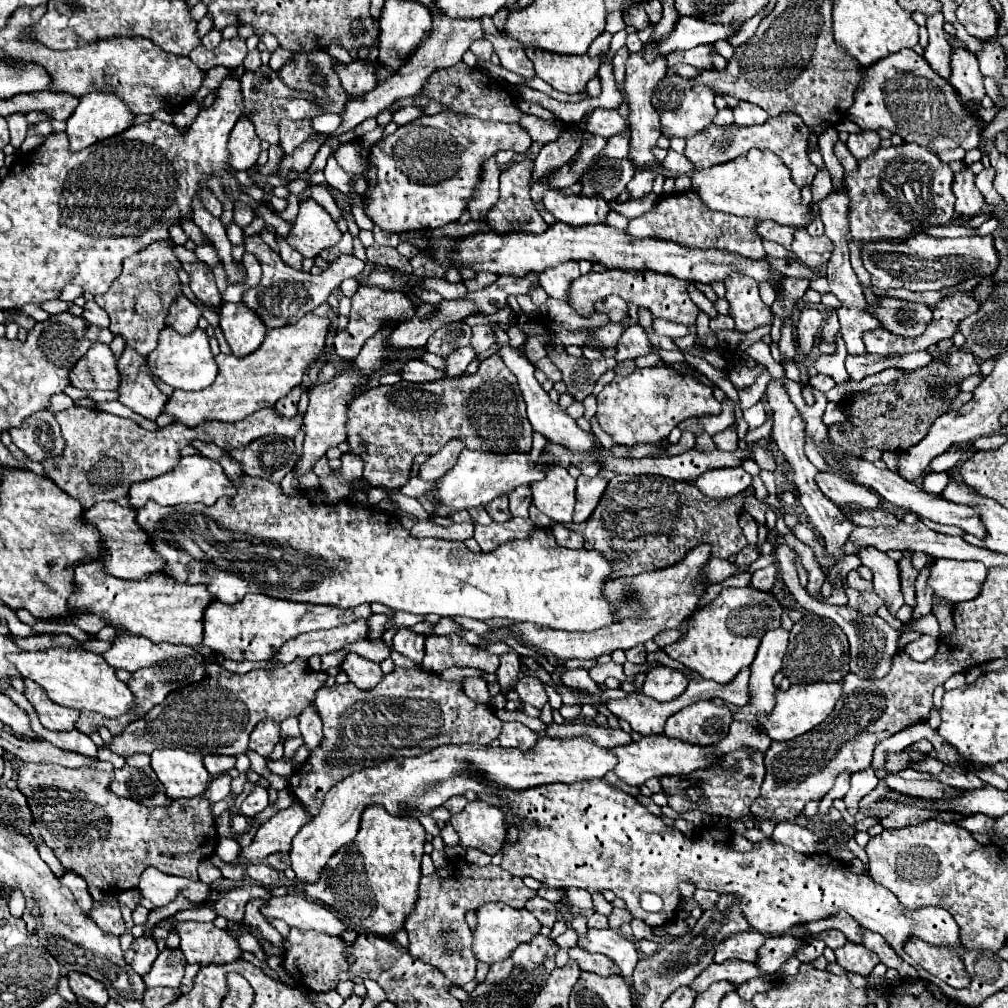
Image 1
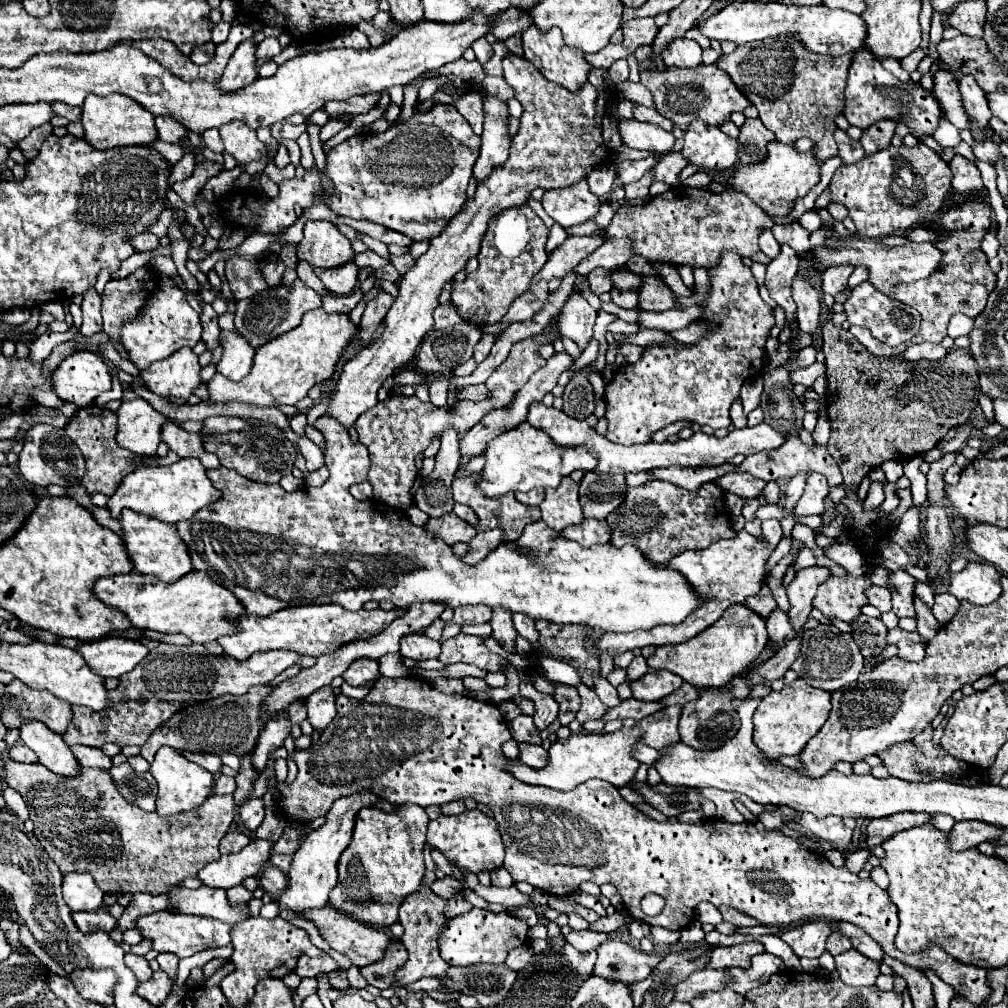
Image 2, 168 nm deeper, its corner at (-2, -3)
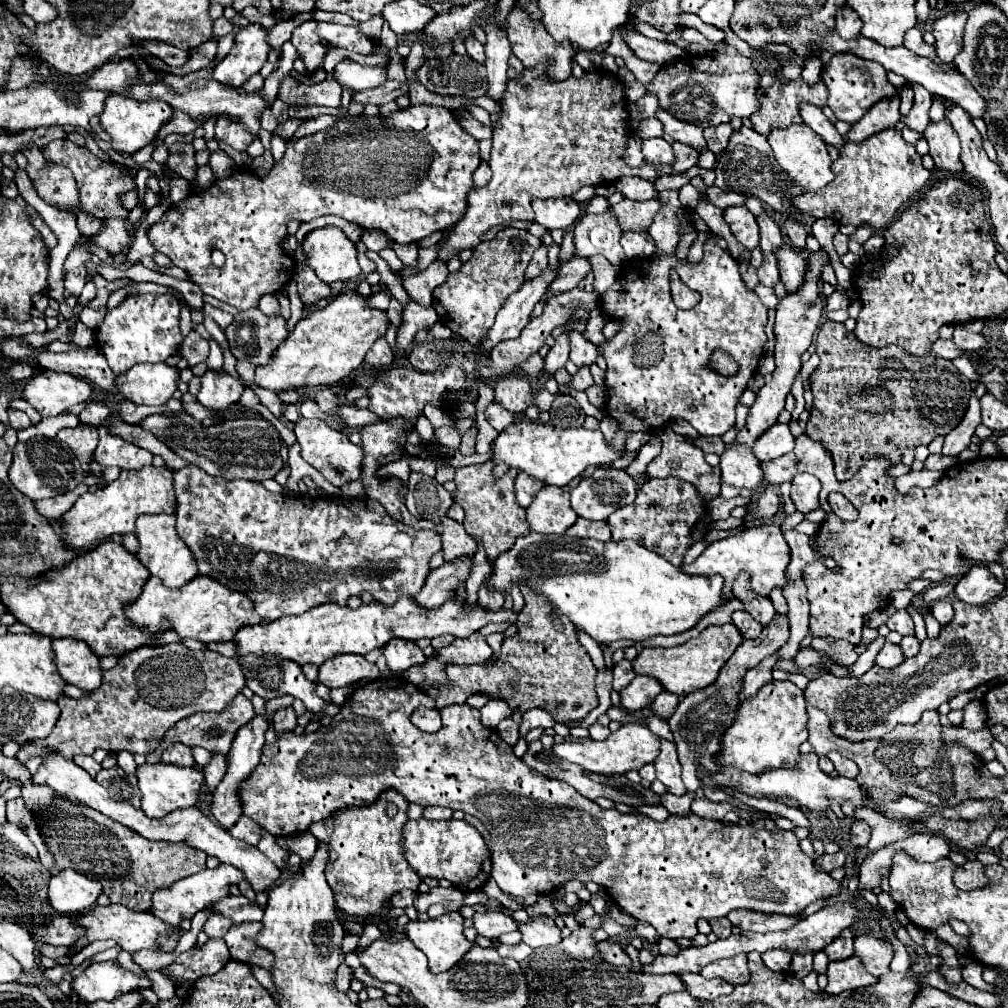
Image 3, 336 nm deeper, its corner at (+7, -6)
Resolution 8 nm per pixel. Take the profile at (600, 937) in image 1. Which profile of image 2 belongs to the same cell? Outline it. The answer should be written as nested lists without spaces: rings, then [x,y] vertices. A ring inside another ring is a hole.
[[[580,930],[580,932],[570,932],[568,936],[564,936],[568,944],[572,944],[576,950],[580,952],[588,952],[592,948],[598,948],[604,940],[608,940],[606,934],[600,932],[590,932],[590,930]]]

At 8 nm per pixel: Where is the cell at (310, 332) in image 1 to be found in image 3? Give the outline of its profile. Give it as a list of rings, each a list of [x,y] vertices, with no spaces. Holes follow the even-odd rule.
[[[355,291],[341,293],[325,309],[309,311],[309,315],[303,317],[295,325],[295,329],[289,333],[289,337],[275,349],[275,353],[271,357],[271,363],[269,365],[259,365],[255,369],[255,385],[265,387],[273,393],[299,389],[299,387],[331,387],[333,383],[347,377],[353,369],[357,369],[363,363],[365,353],[375,343],[375,339],[385,333],[387,323],[389,323],[387,313],[381,311],[381,309],[367,307],[365,299],[361,295],[357,295]]]

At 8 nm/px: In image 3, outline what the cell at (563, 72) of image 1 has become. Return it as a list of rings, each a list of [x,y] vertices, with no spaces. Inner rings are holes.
[[[513,7],[513,11],[507,15],[507,23],[509,23],[507,25],[507,37],[509,37],[511,49],[527,69],[543,63],[549,79],[553,79],[553,81],[563,81],[571,75],[571,61],[575,57],[575,49],[571,47],[571,43],[555,43],[551,39],[551,35],[541,27],[539,21],[529,19],[529,15],[517,7]]]

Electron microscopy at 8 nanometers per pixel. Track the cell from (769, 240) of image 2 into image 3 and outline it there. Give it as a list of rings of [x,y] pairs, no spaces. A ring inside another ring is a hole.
[[[747,207],[725,209],[725,221],[729,223],[731,233],[741,245],[745,245],[749,251],[759,247],[759,225],[755,221],[755,215]]]

